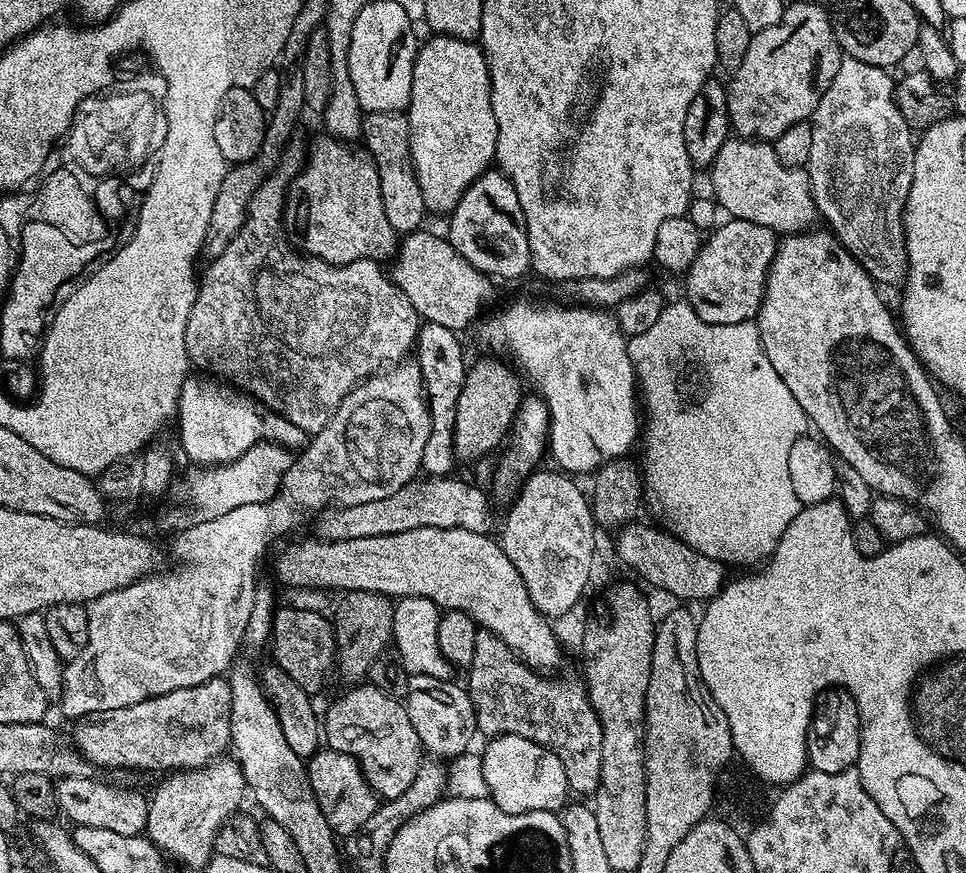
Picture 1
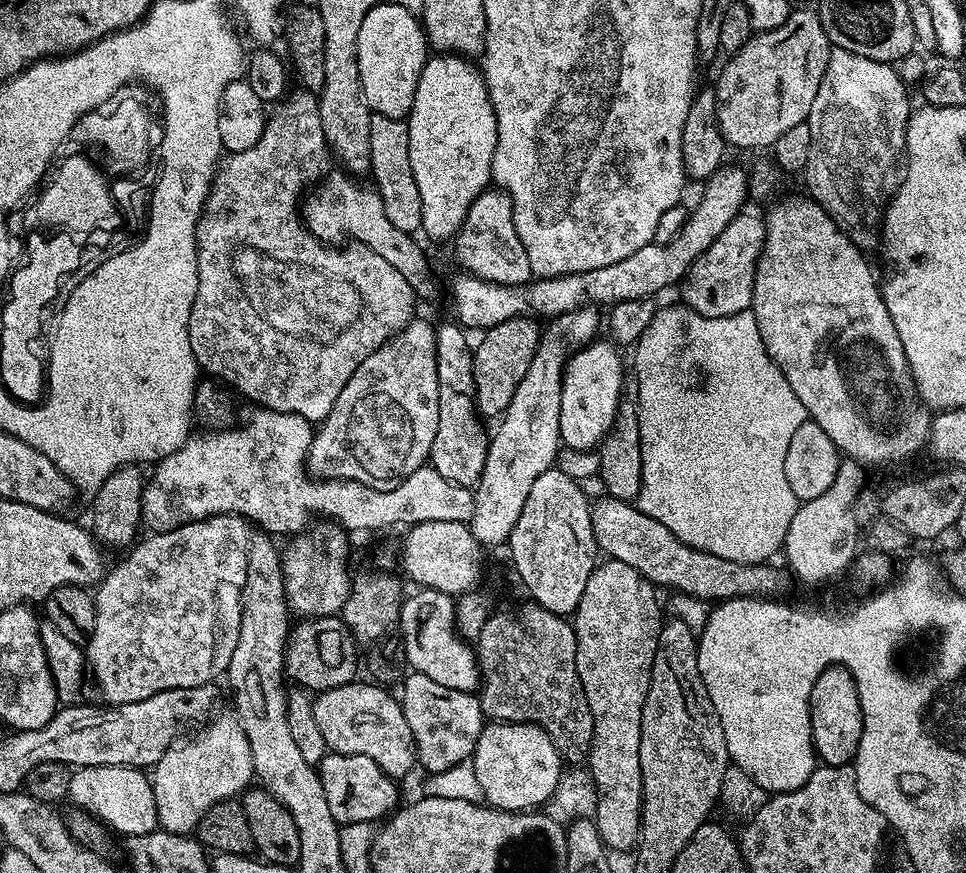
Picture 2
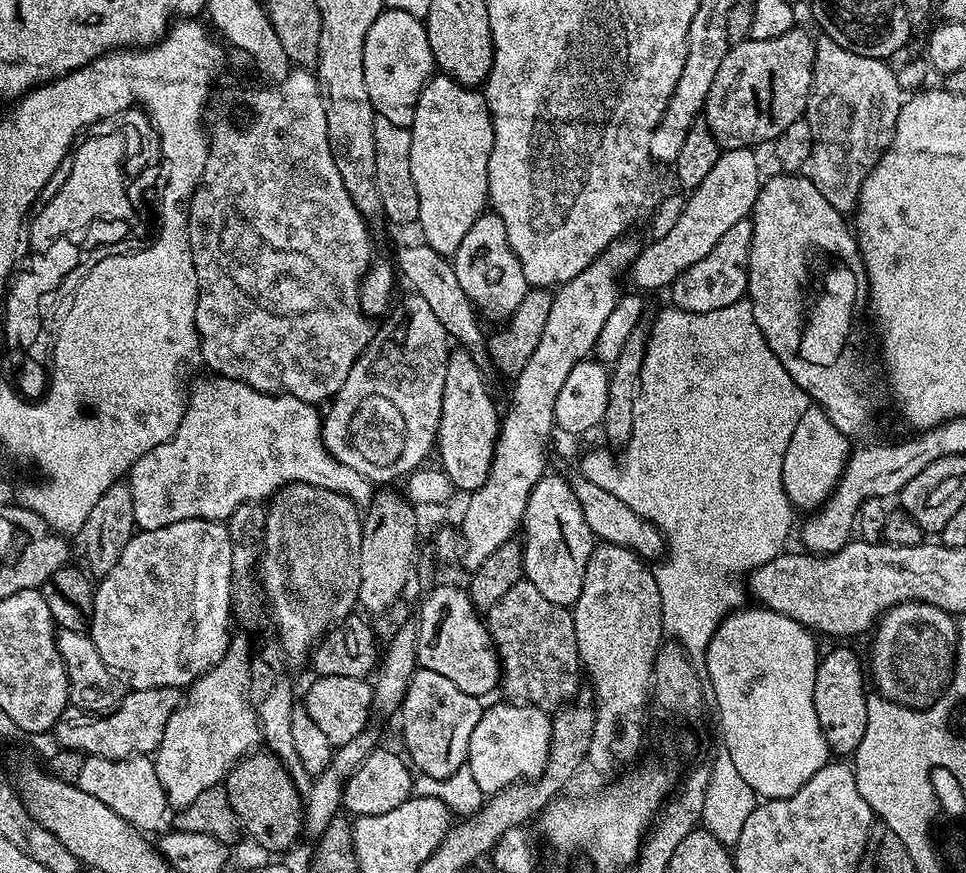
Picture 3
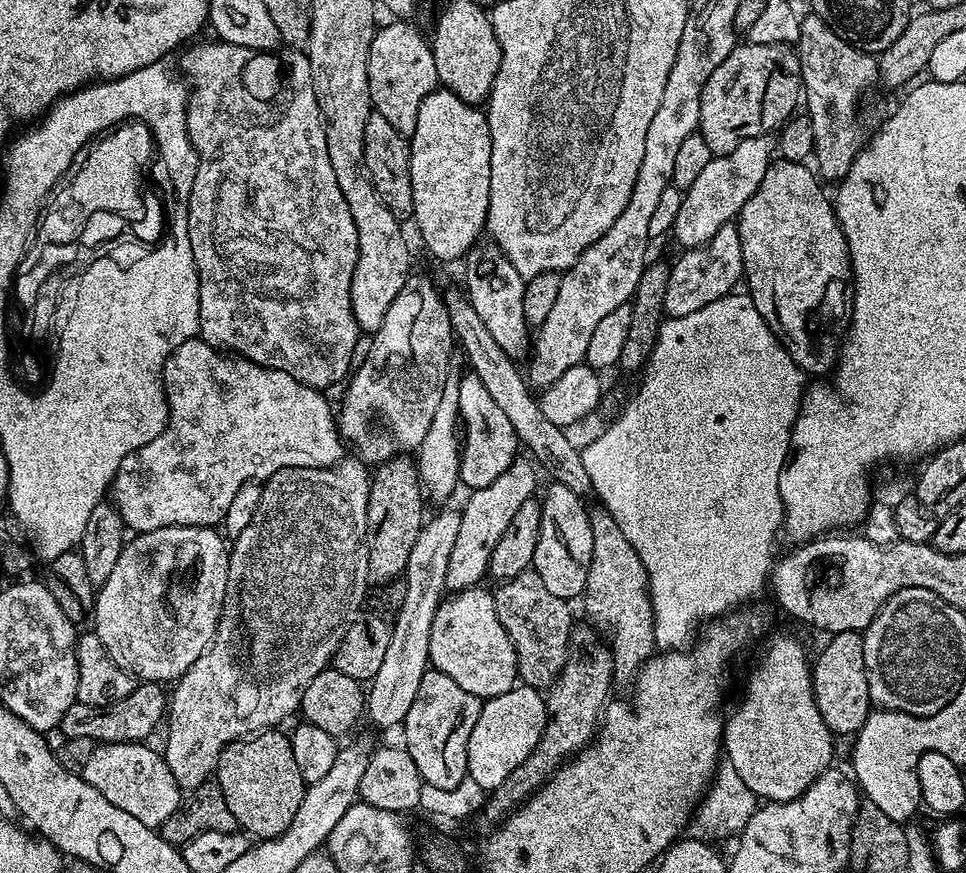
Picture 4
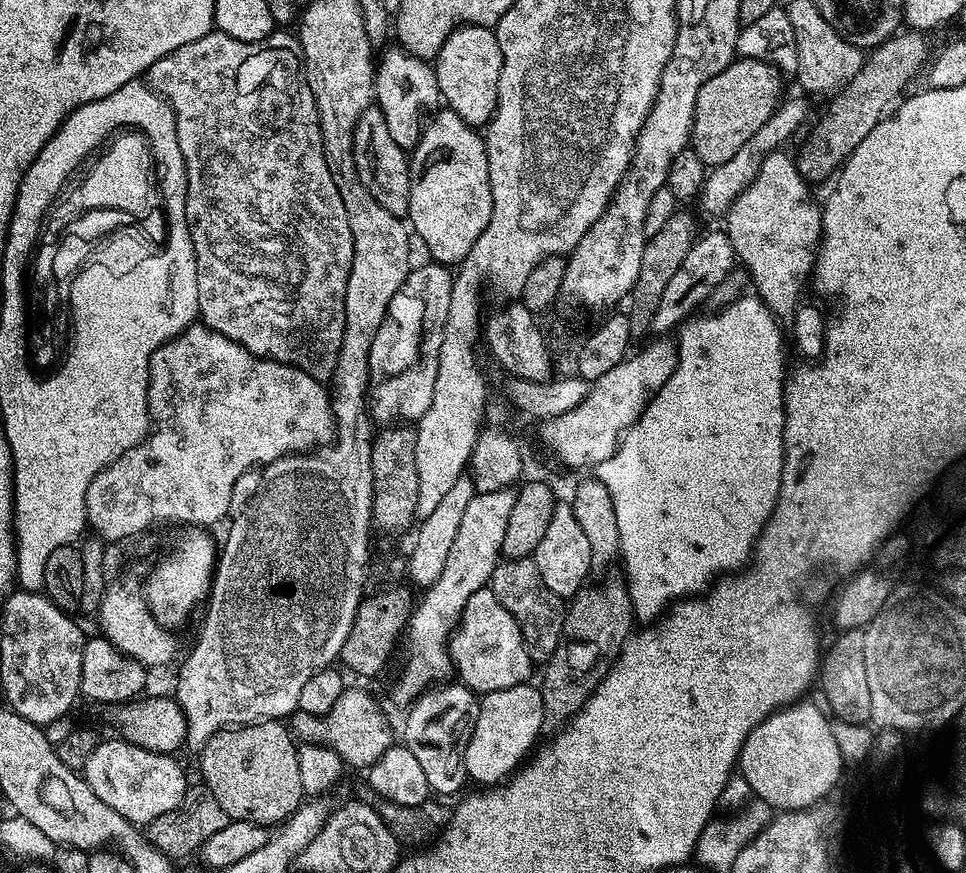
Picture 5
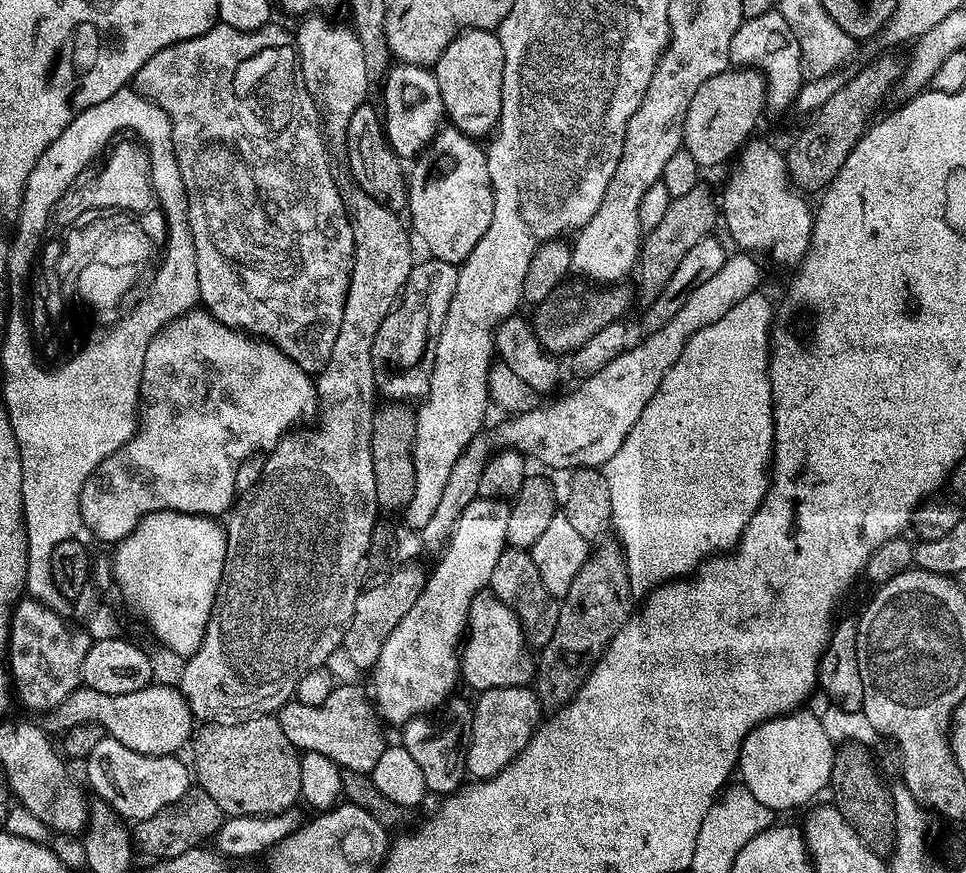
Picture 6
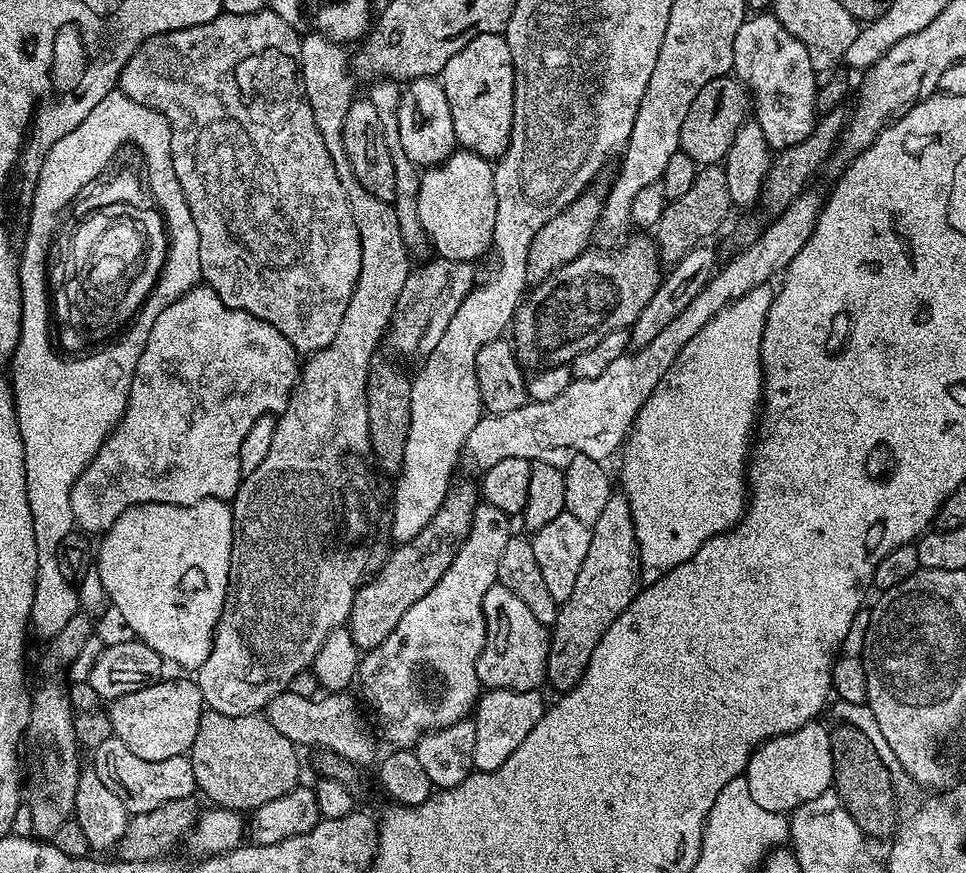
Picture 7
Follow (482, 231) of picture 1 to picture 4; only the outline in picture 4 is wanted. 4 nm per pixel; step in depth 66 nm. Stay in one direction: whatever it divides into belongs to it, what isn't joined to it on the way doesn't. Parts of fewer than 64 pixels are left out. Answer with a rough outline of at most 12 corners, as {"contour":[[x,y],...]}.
{"contour":[[500,247],[462,264],[466,295],[511,360],[530,352],[525,280]]}

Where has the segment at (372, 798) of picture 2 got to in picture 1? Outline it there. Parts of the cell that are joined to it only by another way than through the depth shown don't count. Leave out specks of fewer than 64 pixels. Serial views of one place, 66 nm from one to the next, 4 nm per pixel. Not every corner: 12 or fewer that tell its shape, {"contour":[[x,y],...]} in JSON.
{"contour":[[324,746],[308,781],[337,837],[352,836],[378,807],[350,754]]}

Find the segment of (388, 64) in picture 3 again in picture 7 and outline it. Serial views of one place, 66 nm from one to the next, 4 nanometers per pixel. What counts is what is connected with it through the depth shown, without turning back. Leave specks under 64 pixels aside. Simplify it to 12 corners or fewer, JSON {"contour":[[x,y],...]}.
{"contour":[[439,79],[403,89],[398,125],[406,156],[421,169],[457,147]]}

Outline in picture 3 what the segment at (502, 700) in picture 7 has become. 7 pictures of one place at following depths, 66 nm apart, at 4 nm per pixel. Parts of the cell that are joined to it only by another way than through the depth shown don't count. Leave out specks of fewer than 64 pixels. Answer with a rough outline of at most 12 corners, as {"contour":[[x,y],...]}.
{"contour":[[523,702],[483,709],[467,768],[484,794],[535,778],[552,716]]}

